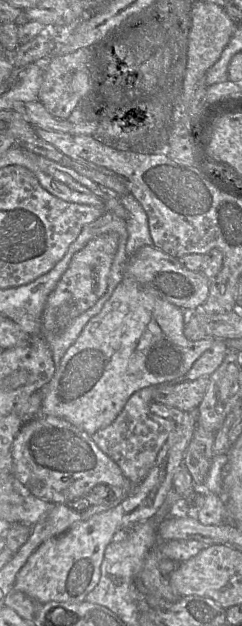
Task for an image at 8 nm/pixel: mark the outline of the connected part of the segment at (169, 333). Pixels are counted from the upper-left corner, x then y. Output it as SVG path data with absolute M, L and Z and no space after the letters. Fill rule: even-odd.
M124 277L101 311L88 321L64 353L53 378L42 388L42 415L62 418L89 435L110 425L133 393L183 377L195 361L212 347L216 340L214 337L199 341L188 340L184 336L185 322L184 310L147 292L134 279Z

